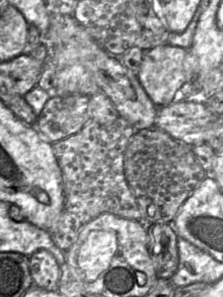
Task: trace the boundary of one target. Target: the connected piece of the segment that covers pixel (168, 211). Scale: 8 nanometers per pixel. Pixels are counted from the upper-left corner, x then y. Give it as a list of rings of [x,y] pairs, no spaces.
[[[157,127],[136,130],[130,139],[124,154],[124,172],[145,225],[172,224],[181,206],[207,177],[192,147]]]

